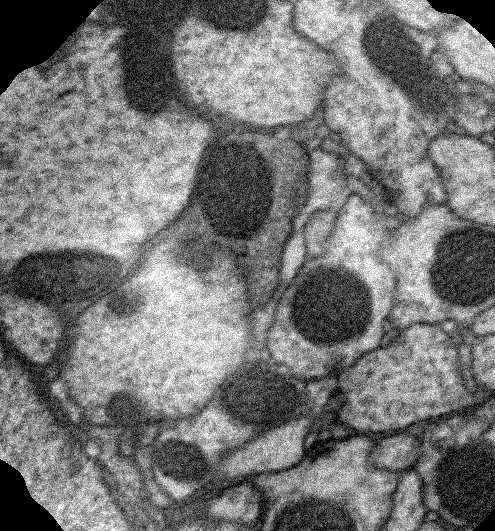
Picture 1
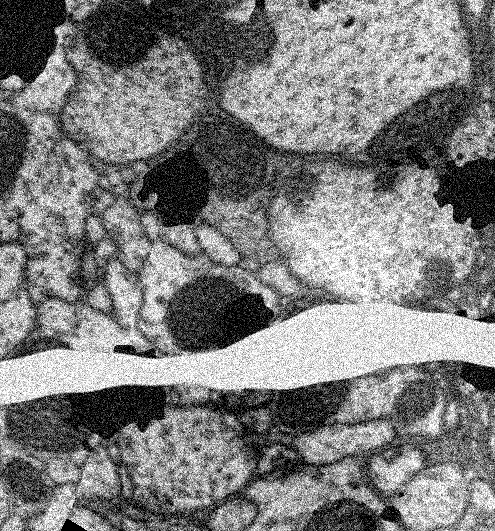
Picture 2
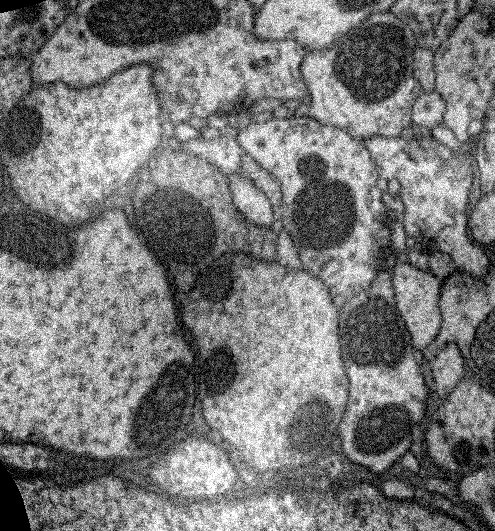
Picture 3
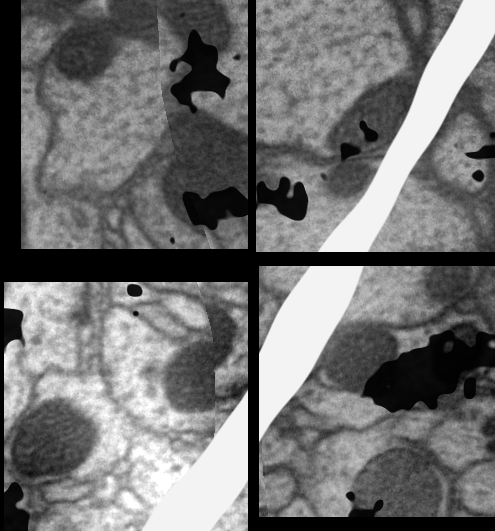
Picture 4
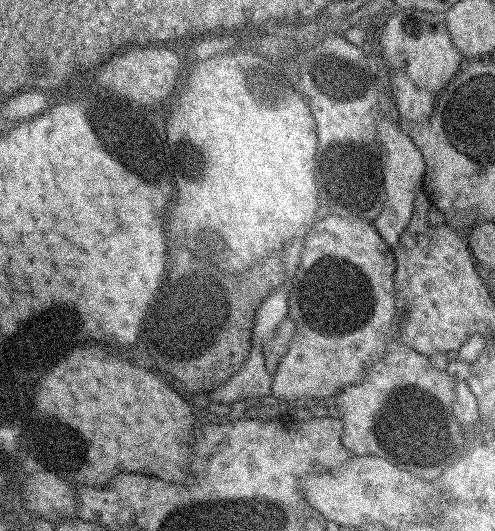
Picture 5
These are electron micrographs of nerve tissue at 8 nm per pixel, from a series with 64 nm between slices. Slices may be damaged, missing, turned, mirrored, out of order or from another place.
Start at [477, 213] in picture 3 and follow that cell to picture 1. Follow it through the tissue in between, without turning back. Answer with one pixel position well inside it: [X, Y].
[397, 453]

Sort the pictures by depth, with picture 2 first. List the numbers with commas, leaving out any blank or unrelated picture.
2, 1, 5, 4, 3

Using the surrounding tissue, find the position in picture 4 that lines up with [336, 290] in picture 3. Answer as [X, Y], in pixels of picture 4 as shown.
[274, 303]

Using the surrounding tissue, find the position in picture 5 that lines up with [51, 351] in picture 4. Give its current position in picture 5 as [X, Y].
[325, 445]

